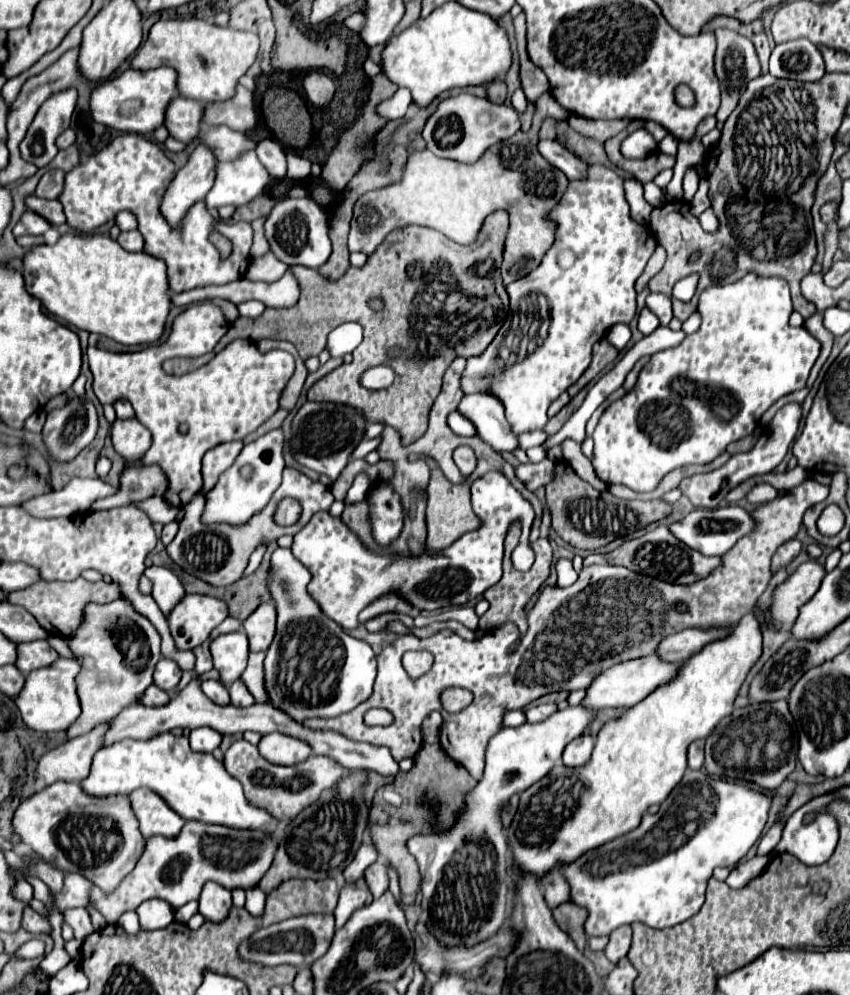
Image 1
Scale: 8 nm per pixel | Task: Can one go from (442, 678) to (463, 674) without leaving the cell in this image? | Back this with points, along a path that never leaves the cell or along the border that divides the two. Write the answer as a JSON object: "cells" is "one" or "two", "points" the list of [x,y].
{"cells":"one","points":[[452,675]]}

